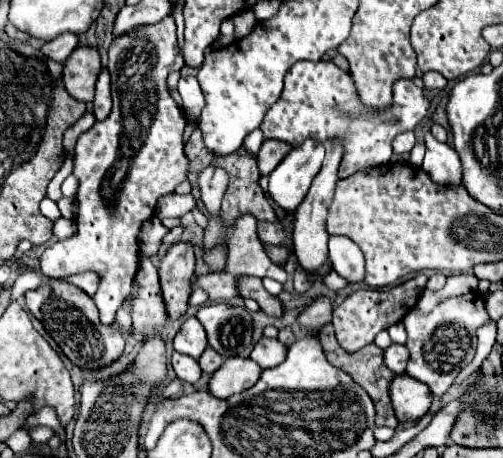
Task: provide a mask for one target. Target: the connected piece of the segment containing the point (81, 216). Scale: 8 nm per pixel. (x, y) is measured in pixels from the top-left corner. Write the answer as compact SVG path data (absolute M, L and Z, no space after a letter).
M165 17L161 23L141 27L123 35L119 43L109 47L109 73L113 91L113 109L107 119L97 121L89 131L77 139L75 147L75 169L73 175L79 179L77 191L77 233L69 239L57 241L41 255L41 271L49 277L69 277L83 271L95 271L101 277L101 285L93 296L99 319L103 325L111 325L119 303L131 293L133 275L139 267L139 231L143 221L155 215L159 197L173 193L179 183L189 175L189 161L183 149L183 133L187 119L183 109L175 103L167 87L167 75L183 67L183 57L177 45L175 21Z

